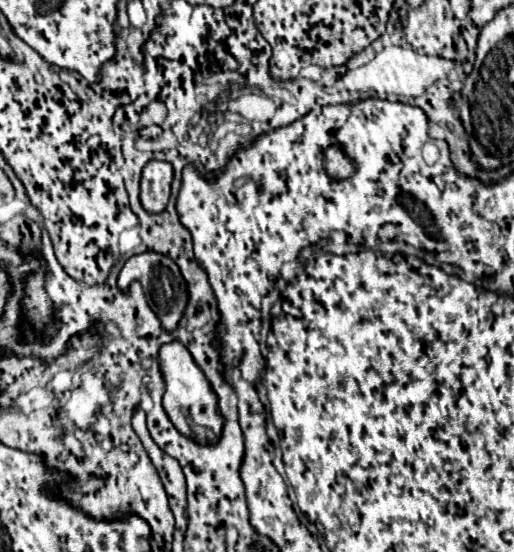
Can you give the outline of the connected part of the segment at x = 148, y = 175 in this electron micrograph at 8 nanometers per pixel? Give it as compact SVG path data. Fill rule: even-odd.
M150 160L142 168L140 202L148 212L162 212L170 200L172 166L168 162Z

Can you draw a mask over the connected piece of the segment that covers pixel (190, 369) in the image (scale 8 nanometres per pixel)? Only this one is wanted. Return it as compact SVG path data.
M168 344L160 348L160 368L164 374L164 382L166 382L166 392L162 398L164 410L170 418L170 422L174 424L174 428L194 440L200 446L208 446L208 444L216 444L222 436L222 426L224 426L224 418L218 412L218 400L216 394L210 386L210 382L206 380L204 372L200 372L200 368L194 364L190 352L182 346L182 344Z

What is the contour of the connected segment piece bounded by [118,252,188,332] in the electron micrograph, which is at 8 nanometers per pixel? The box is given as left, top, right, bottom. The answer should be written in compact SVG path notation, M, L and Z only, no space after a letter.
M158 252L136 254L136 256L126 260L126 264L122 266L120 276L118 276L118 282L132 282L132 280L138 280L142 284L148 306L158 316L162 328L166 332L174 332L182 314L184 314L184 310L186 310L186 304L188 304L188 286L182 278L178 266L174 264L174 260L170 260L168 256L158 254Z

